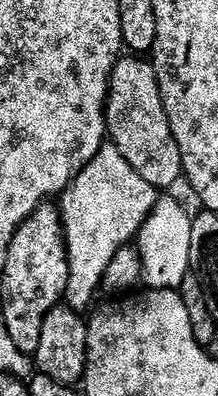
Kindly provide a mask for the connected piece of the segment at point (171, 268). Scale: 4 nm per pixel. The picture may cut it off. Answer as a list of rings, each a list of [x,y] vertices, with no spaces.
[[[161,197],[150,216],[142,224],[135,249],[140,251],[140,259],[144,265],[142,279],[145,287],[153,290],[179,291],[187,278],[190,277],[190,232],[192,231],[191,213],[184,211],[184,206],[176,198]]]

